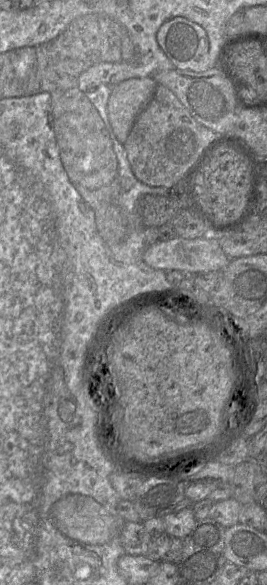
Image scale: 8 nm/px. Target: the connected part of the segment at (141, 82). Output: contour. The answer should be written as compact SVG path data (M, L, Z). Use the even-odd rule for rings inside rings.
M151 77L130 78L111 92L107 113L116 139L124 144L141 110L152 99L157 83Z

